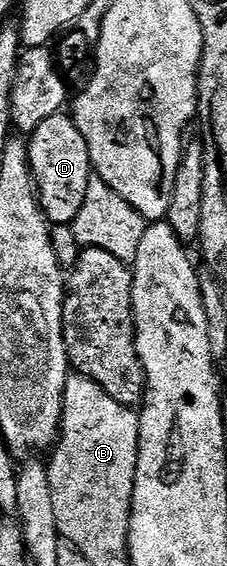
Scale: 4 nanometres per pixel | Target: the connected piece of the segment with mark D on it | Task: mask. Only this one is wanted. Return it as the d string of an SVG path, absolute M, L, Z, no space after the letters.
M60 111L44 119L35 132L30 134L27 146L27 164L35 179L39 203L52 226L70 226L74 222L81 211L81 203L85 203L85 191L93 176L91 156L85 139L74 120L65 114L66 112Z

